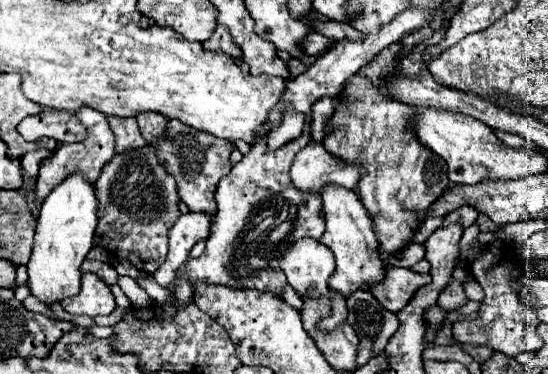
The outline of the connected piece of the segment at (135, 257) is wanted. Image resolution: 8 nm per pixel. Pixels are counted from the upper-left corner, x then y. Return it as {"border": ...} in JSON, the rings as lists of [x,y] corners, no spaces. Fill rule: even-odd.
{"border":[[[146,145],[138,151],[114,155],[94,187],[100,203],[94,247],[108,249],[116,257],[130,261],[138,271],[152,275],[166,259],[168,231],[180,217],[176,181],[172,181],[164,165],[156,159],[156,149]]]}

